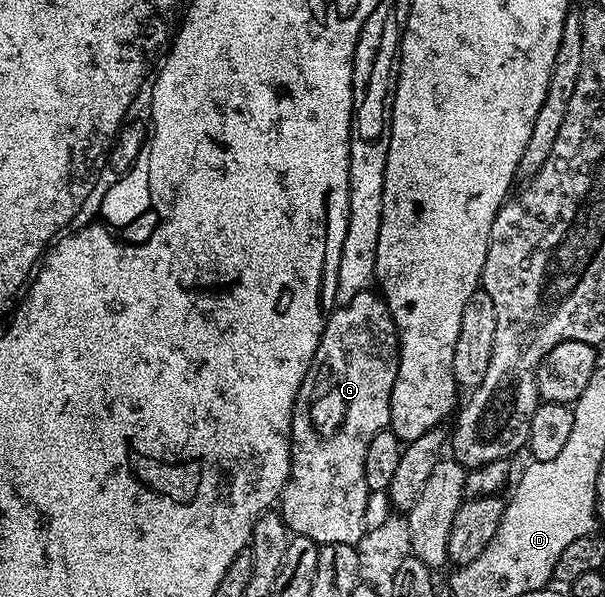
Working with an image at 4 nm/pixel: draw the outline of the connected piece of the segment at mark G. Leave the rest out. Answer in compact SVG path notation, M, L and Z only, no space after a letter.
M366 291L334 310L333 314L328 314L319 347L293 404L293 418L289 424L289 477L279 498L279 512L290 534L311 539L319 547L356 546L367 529L365 512L369 509L371 494L363 475L363 463L371 439L388 426L399 356L397 324L389 314L384 297Z

